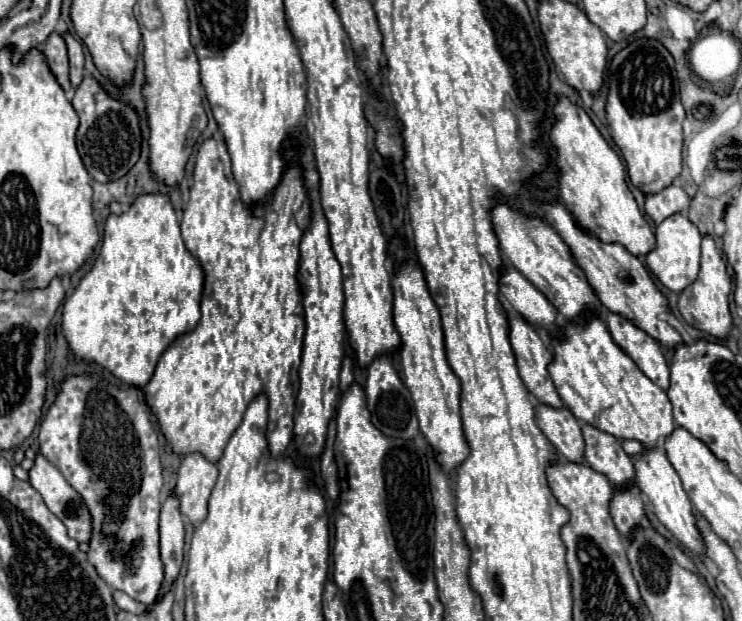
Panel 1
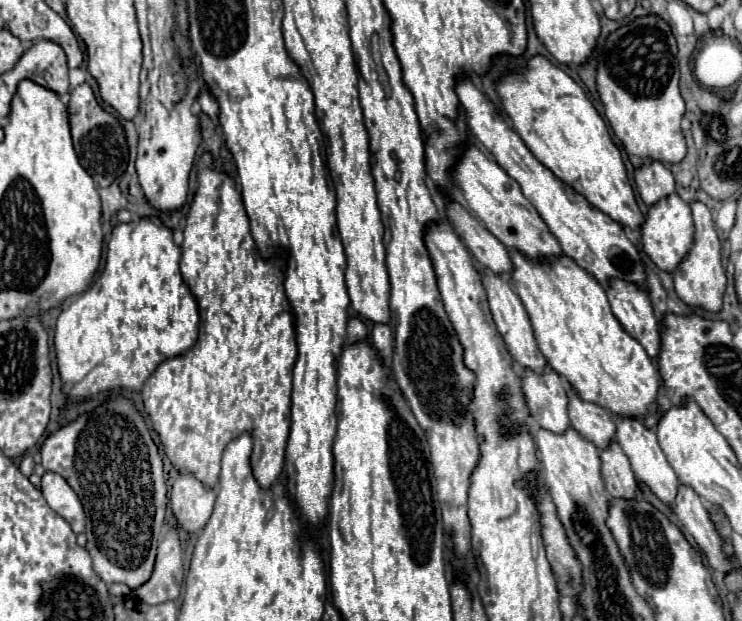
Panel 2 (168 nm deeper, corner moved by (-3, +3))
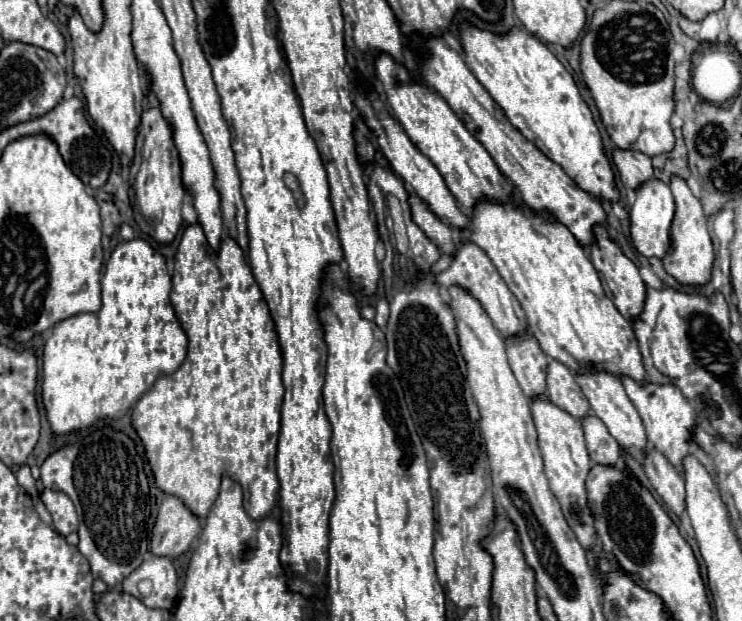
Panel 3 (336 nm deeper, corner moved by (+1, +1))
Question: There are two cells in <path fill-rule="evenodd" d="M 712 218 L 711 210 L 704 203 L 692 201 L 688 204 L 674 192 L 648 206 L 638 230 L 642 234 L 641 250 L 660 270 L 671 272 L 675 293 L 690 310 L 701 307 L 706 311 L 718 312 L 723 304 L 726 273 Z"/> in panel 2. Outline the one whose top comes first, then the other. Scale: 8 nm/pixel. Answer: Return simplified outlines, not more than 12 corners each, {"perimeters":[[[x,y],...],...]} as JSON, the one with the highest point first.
{"perimeters":[[[676,192],[648,206],[640,246],[675,271],[693,245],[689,204]],[[690,204],[693,245],[671,272],[688,309],[718,312],[726,290],[711,210]]]}

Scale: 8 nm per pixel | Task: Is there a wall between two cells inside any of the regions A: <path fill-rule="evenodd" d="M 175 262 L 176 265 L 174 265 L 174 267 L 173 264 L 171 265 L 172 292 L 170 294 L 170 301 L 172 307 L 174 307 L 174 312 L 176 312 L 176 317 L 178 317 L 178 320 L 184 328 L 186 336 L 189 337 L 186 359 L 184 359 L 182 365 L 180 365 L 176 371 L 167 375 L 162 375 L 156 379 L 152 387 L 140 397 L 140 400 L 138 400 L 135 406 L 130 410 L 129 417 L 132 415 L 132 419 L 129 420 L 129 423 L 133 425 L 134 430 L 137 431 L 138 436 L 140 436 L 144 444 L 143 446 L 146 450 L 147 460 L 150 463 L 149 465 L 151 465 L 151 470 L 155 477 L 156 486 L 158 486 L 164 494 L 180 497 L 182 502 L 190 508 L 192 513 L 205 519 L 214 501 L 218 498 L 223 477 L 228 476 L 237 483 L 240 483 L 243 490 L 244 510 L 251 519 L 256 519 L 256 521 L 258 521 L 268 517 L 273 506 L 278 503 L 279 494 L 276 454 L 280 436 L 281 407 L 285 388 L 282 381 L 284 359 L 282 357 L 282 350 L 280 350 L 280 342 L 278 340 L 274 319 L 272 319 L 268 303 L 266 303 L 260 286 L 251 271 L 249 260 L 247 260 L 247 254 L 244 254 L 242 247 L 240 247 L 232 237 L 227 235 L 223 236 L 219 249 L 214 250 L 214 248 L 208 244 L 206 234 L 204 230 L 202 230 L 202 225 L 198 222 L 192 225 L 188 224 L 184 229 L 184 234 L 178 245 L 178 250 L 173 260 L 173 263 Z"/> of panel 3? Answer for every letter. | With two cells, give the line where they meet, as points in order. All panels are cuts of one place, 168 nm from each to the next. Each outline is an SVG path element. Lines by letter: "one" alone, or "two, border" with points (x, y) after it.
A: one

